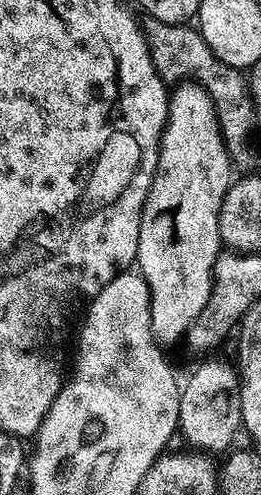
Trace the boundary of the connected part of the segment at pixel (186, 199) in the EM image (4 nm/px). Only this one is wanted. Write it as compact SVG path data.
M192 82L174 87L169 98L169 121L165 124L161 149L157 155L157 169L141 211L136 263L149 287L153 336L162 346L177 344L184 336L190 335L193 324L207 306L209 295L213 293L213 267L223 251L221 207L235 179L233 167L234 161L225 149L225 140L217 125L213 99L205 93L205 89Z

